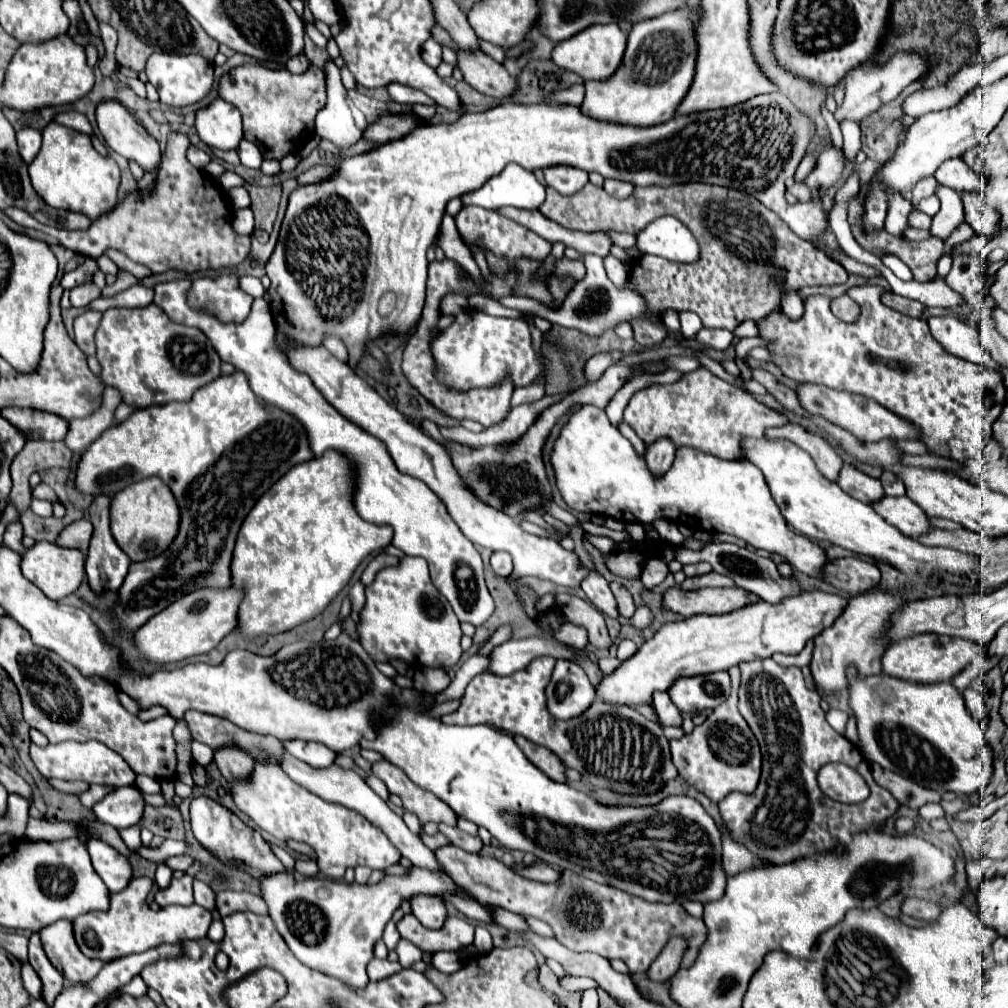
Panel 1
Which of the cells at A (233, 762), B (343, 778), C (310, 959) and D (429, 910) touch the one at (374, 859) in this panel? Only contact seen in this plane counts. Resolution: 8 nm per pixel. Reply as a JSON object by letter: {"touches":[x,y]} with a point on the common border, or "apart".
{"A":{"touches":[245,781]},"B":{"touches":[344,806]},"C":{"touches":[329,878]},"D":"apart"}

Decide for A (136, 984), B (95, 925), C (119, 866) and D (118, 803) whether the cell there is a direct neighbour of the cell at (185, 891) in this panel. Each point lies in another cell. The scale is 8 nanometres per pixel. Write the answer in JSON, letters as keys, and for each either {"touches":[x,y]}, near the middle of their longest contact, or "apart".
{"A":"apart","B":{"touches":[178,904]},"C":"apart","D":"apart"}

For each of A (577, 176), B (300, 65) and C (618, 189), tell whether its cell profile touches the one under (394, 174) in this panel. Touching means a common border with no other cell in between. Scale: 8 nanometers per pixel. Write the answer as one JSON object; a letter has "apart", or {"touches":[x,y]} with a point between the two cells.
{"A":{"touches":[569,165]},"B":"apart","C":{"touches":[620,180]}}

